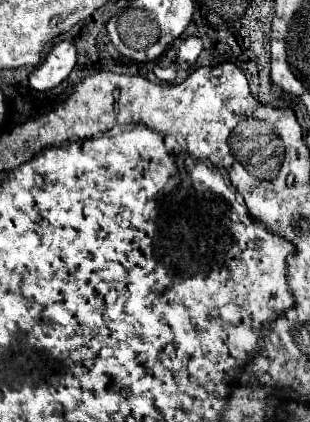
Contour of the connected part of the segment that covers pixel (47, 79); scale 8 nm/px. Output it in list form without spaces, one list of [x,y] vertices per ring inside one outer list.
[[[60,42],[52,48],[46,60],[30,74],[30,86],[38,92],[56,88],[62,80],[68,78],[77,64],[77,49],[72,42]]]

